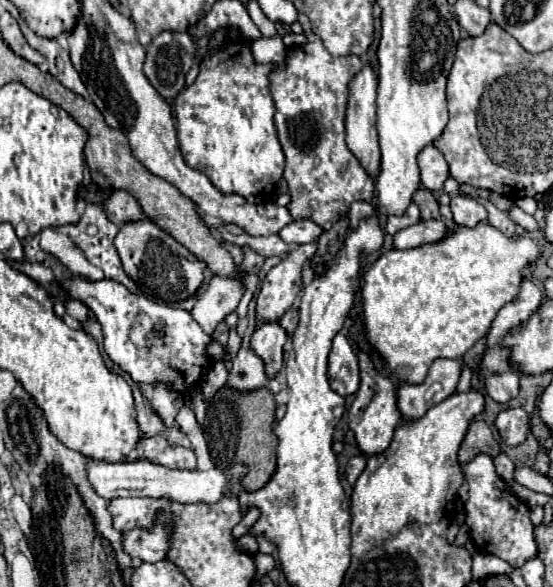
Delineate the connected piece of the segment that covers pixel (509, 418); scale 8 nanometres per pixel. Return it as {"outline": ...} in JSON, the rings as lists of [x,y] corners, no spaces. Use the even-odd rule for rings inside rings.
{"outline":[[[509,407],[495,419],[495,427],[507,445],[519,445],[525,441],[529,429],[529,417],[521,407]]]}

